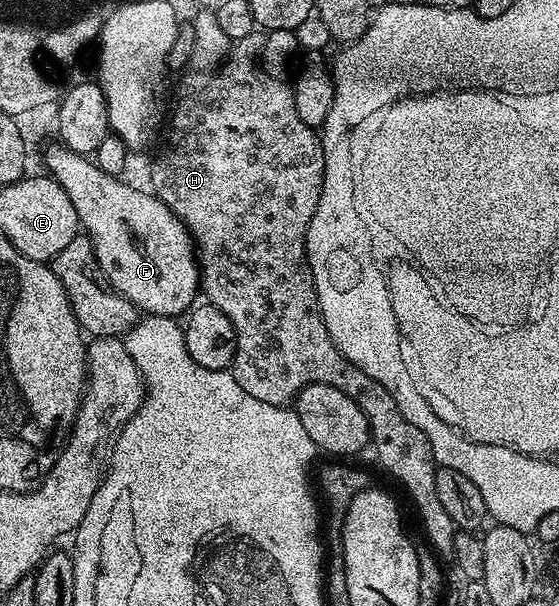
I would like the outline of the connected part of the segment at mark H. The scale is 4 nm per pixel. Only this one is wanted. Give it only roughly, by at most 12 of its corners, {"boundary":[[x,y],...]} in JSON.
{"boundary":[[256,29],[174,91],[153,194],[232,374],[348,393],[446,561],[428,437],[345,359],[306,260],[324,149]]}

